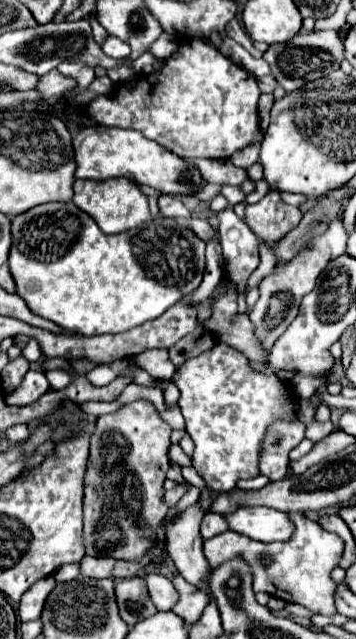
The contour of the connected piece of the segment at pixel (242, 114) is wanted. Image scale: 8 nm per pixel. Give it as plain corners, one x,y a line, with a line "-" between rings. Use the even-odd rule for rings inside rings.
202,39
180,41
176,55
164,61
160,73
144,75
134,89
120,87
114,99
98,97
88,115
98,125
142,131
178,157
230,159
236,151
258,145
264,133
258,121
260,89
252,73
224,57

